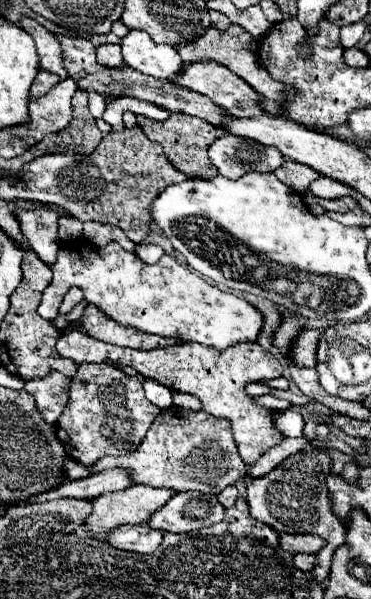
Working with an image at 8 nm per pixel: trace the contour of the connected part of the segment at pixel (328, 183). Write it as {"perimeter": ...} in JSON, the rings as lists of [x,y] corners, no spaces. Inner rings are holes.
{"perimeter":[[[319,176],[315,182],[311,182],[309,190],[319,196],[319,198],[341,198],[341,196],[349,196],[349,186],[333,180],[333,178],[325,178]]]}

